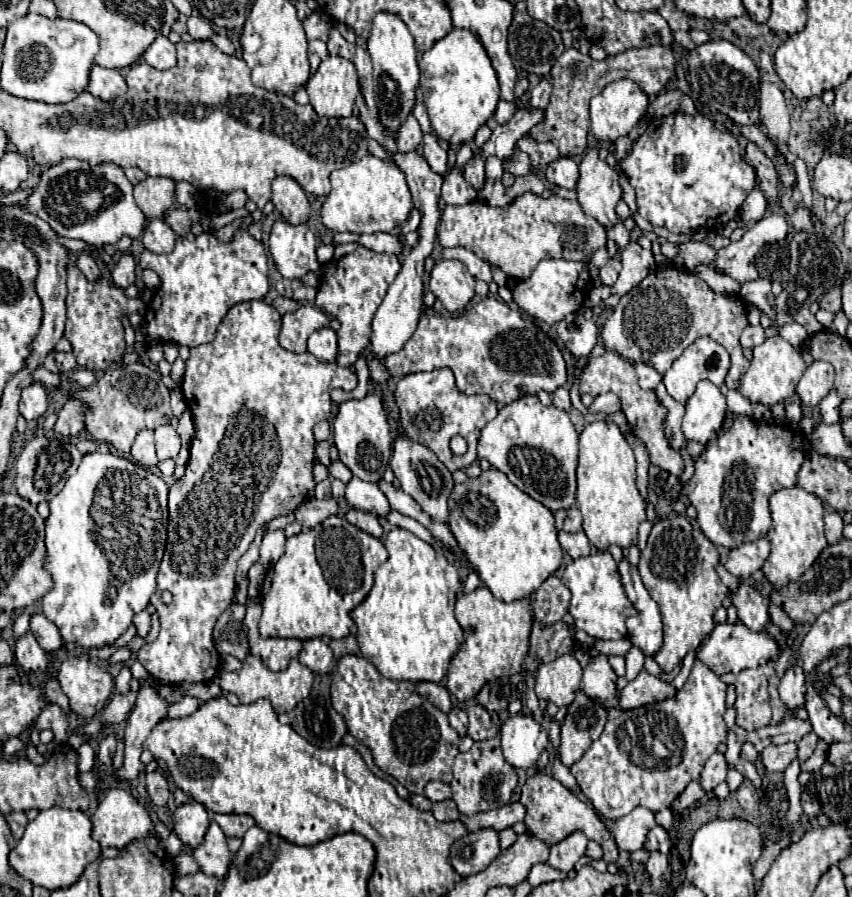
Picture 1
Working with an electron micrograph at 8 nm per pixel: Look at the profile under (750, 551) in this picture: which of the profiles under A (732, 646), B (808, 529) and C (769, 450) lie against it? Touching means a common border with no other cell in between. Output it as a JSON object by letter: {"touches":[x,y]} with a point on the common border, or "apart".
{"A":"apart","B":{"touches":[769,553]},"C":{"touches":[748,541]}}

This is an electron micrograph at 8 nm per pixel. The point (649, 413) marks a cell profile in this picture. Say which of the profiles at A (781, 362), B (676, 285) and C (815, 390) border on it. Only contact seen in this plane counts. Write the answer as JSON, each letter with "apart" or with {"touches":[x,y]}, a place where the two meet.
{"A":"apart","B":{"touches":[616,352]},"C":"apart"}

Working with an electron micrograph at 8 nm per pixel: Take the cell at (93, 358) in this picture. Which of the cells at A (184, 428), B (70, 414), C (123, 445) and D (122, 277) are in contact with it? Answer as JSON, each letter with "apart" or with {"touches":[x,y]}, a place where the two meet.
{"A":"apart","B":"apart","C":{"touches":[109,367]},"D":{"touches":[117,286]}}

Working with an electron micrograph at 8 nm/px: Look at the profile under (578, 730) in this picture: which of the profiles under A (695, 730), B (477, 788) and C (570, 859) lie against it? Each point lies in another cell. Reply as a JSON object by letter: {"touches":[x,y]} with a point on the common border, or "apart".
{"A":{"touches":[593,741]},"B":"apart","C":"apart"}

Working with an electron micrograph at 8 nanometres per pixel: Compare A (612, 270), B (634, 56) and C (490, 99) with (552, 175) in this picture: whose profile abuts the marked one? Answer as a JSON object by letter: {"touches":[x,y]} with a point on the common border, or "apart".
{"A":"apart","B":{"touches":[569,156]},"C":"apart"}

